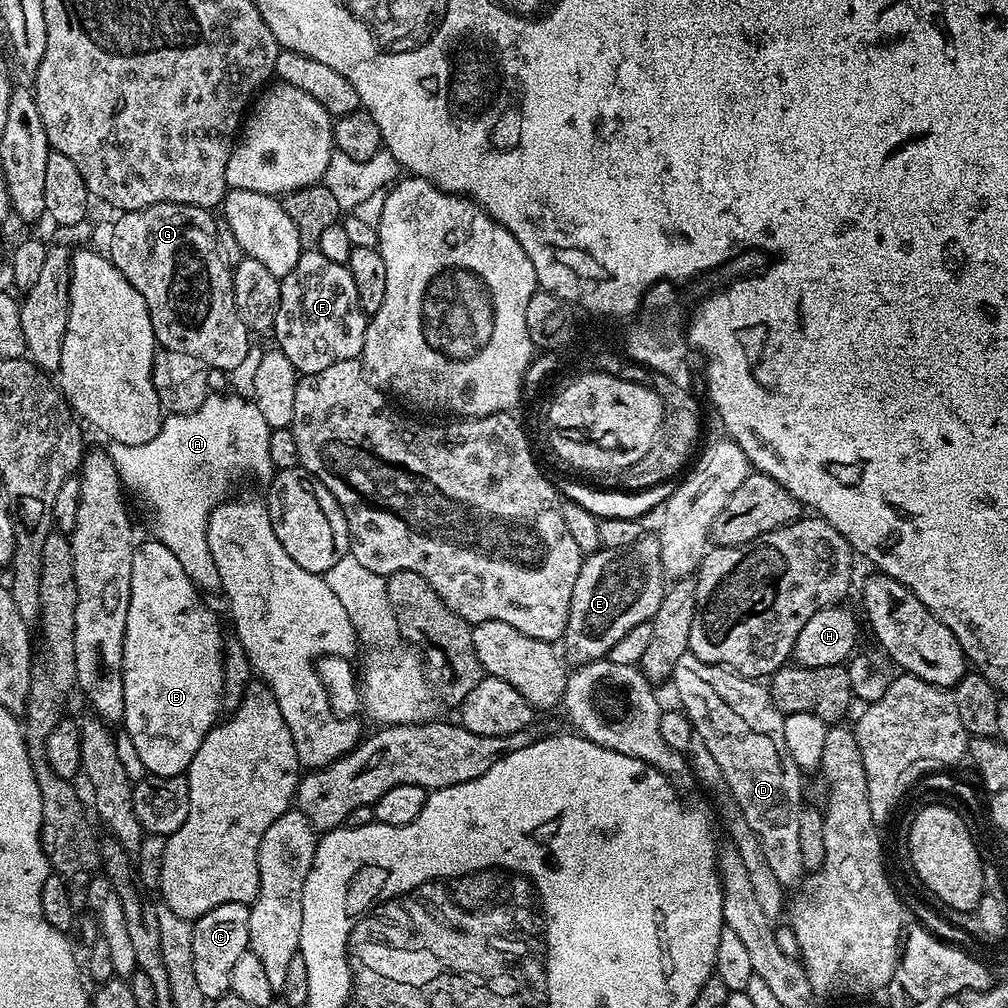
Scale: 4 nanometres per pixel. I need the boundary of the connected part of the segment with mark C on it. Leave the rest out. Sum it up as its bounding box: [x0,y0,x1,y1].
[191,902,251,1002]

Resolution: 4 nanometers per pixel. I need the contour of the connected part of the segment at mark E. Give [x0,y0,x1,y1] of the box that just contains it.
[562,535,666,665]

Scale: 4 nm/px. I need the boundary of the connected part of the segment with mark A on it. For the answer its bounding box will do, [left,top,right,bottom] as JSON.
[110,394,274,593]

